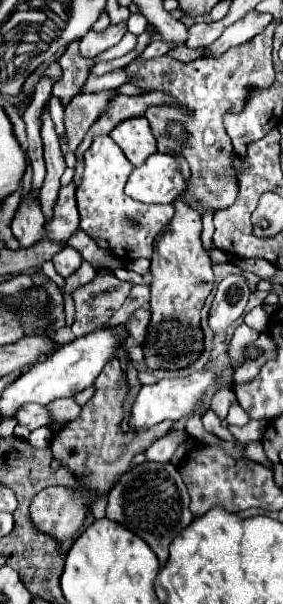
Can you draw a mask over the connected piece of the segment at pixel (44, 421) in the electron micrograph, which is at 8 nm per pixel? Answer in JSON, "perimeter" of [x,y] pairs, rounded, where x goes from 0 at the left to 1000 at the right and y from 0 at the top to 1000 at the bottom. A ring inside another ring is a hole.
{"perimeter":[[[92,669],[92,672],[78,672],[64,679],[57,695],[64,695],[64,702],[85,702],[92,709],[127,712],[127,709],[148,709],[148,705],[170,705],[177,702],[177,682],[170,682],[163,672]]]}

